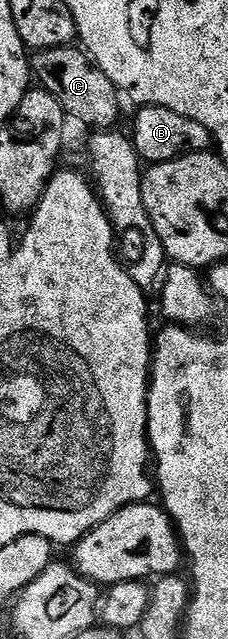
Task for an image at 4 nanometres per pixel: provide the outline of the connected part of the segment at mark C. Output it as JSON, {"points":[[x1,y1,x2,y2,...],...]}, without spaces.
{"points":[[82,48,41,49,30,58,30,62,34,80,38,82,42,89,49,91,49,95,53,95,53,99,57,99,57,103,61,103,64,113,72,122,80,121,81,124,88,125,88,130,91,131,111,131,116,128,115,120,119,117,120,94,109,79,109,75,105,75,105,71,98,69,94,61,87,56]]}

